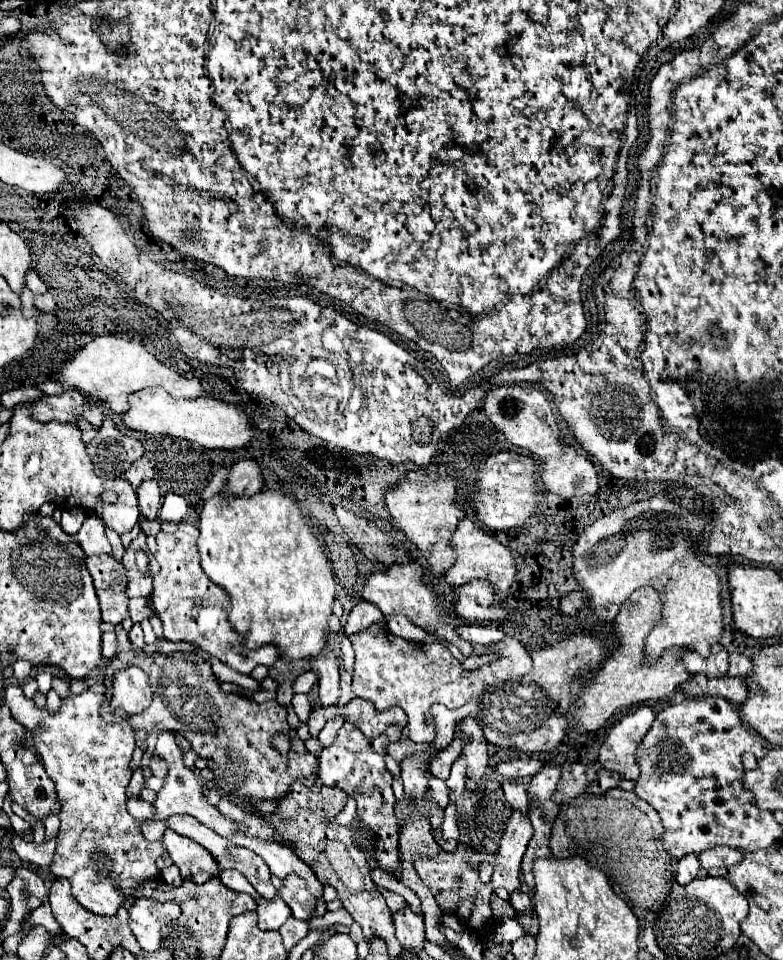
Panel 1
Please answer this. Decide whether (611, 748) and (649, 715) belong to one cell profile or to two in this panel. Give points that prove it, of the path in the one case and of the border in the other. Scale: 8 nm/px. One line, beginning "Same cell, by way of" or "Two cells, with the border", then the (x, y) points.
Same cell, by way of (627, 727)

